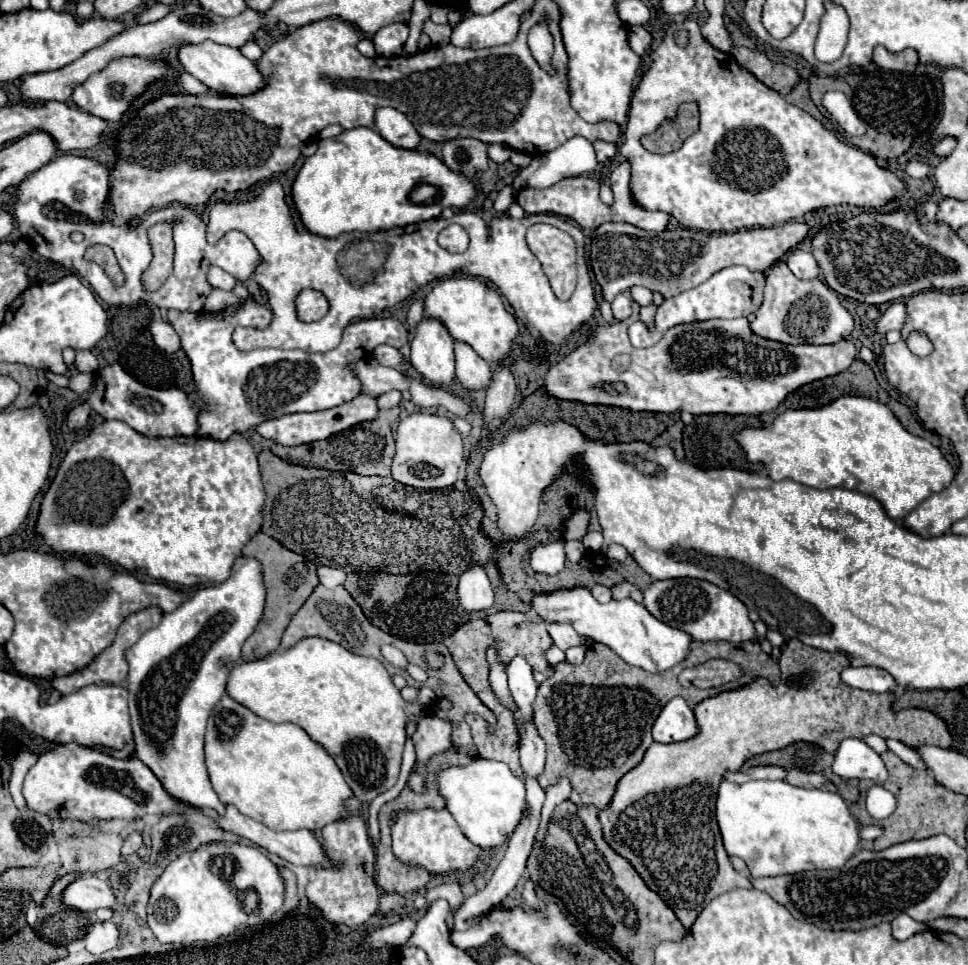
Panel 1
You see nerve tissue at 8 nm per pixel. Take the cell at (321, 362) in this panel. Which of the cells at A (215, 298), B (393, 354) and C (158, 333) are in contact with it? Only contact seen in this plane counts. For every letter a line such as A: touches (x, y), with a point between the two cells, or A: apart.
A: touches (208, 312)
B: touches (384, 343)
C: touches (174, 330)

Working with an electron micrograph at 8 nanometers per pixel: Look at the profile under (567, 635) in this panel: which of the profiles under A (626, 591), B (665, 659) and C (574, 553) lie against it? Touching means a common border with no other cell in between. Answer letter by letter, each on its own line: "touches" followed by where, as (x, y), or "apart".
A: apart
B: touches (570, 625)
C: apart

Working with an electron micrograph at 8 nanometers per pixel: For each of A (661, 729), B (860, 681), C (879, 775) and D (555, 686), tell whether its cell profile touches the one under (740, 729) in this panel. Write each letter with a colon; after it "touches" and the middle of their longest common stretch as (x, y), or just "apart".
A: touches (685, 739)
B: touches (850, 685)
C: touches (845, 739)
D: touches (624, 774)

